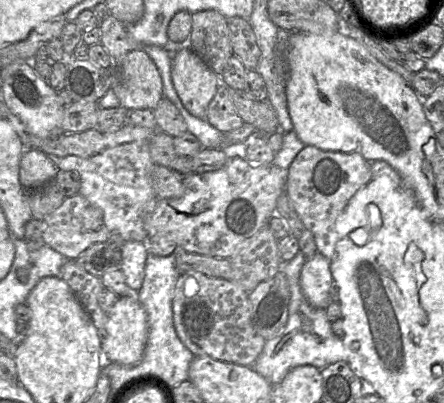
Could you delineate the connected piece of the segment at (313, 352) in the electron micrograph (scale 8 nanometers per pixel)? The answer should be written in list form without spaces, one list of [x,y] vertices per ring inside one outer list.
[[[299,251],[288,262],[283,263],[281,271],[286,275],[290,287],[288,320],[282,332],[275,338],[266,341],[263,351],[253,368],[273,387],[279,385],[290,370],[301,365],[312,365],[320,370],[338,361],[349,362],[349,349],[345,348],[342,338],[337,337],[331,329],[325,309],[314,308],[305,298],[300,275],[306,258]]]

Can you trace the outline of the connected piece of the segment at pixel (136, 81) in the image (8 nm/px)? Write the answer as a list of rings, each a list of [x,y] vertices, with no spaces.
[[[135,49],[115,62],[111,89],[120,107],[128,111],[154,110],[164,97],[160,72],[142,49]]]

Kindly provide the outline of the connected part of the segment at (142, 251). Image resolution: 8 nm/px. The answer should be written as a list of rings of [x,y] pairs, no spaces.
[[[127,241],[121,247],[122,263],[126,284],[134,291],[142,287],[145,276],[145,264],[149,254],[146,242]]]

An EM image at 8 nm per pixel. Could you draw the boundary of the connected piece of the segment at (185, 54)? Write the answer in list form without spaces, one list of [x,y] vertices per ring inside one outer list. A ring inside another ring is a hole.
[[[189,46],[174,49],[171,76],[185,108],[193,116],[205,119],[208,106],[222,82],[220,77]]]

